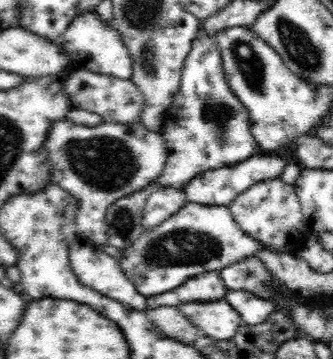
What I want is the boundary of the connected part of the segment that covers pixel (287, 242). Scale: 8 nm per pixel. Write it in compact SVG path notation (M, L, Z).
M279 178L264 180L250 186L228 208L239 228L269 248L290 248L300 241L307 230L295 186Z

